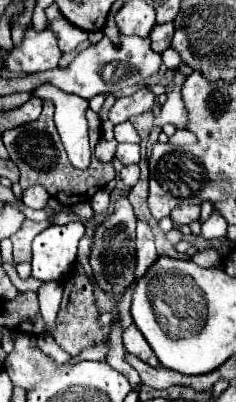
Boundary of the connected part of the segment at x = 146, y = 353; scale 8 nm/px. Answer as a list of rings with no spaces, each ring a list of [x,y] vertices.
[[[129,326],[129,330],[123,332],[123,346],[125,346],[125,350],[127,350],[129,354],[141,358],[141,360],[147,362],[149,366],[153,366],[153,368],[155,368],[155,366],[161,366],[161,364],[157,362],[157,356],[153,354],[151,346],[145,342],[145,338],[141,338],[141,332],[139,332],[135,326]]]

